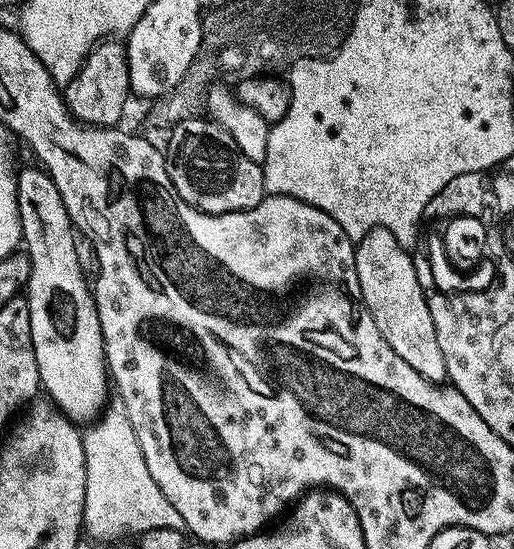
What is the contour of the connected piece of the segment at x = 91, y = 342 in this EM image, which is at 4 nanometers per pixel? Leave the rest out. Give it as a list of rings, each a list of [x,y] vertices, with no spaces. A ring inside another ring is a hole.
[[[32,166],[17,171],[17,208],[21,218],[23,251],[28,255],[30,265],[29,281],[23,288],[23,295],[29,300],[35,361],[39,365],[44,394],[50,395],[46,396],[53,406],[74,423],[85,425],[102,414],[107,403],[105,394],[111,391],[111,376],[105,361],[105,342],[92,286],[80,267],[80,257],[76,252],[78,232],[67,213],[67,205],[63,205],[63,197],[59,197],[59,189],[55,189],[55,181],[49,172],[40,166]]]

